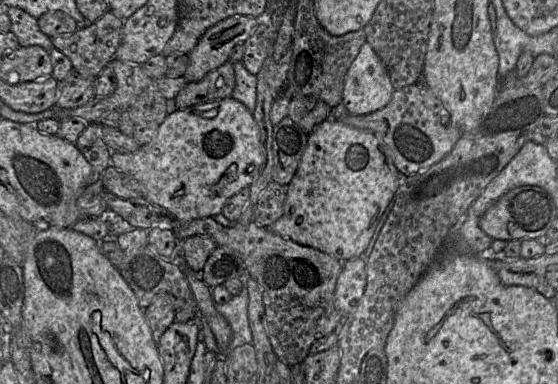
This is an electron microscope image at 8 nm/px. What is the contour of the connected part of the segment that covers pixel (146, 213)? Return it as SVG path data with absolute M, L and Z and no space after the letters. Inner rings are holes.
M104 191L102 197L106 202L108 213L121 217L133 228L146 231L153 228L170 229L178 241L183 241L192 236L207 237L218 246L237 253L242 259L249 277L255 279L261 287L266 331L277 358L285 365L289 367L300 366L310 354L310 348L317 340L334 333L336 328L343 324L344 318L335 307L335 288L343 269L343 263L333 256L285 239L269 228L261 227L255 222L248 225L233 223L232 227L224 227L211 217L180 222L145 198L124 200L108 191Z

